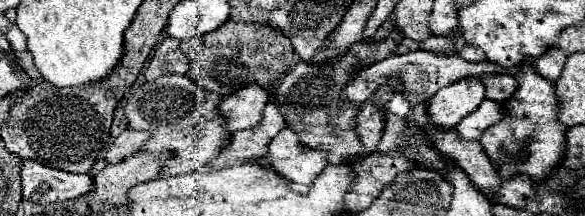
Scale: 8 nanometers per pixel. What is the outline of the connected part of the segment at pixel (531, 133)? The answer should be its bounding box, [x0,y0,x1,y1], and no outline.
[480,67,566,181]

